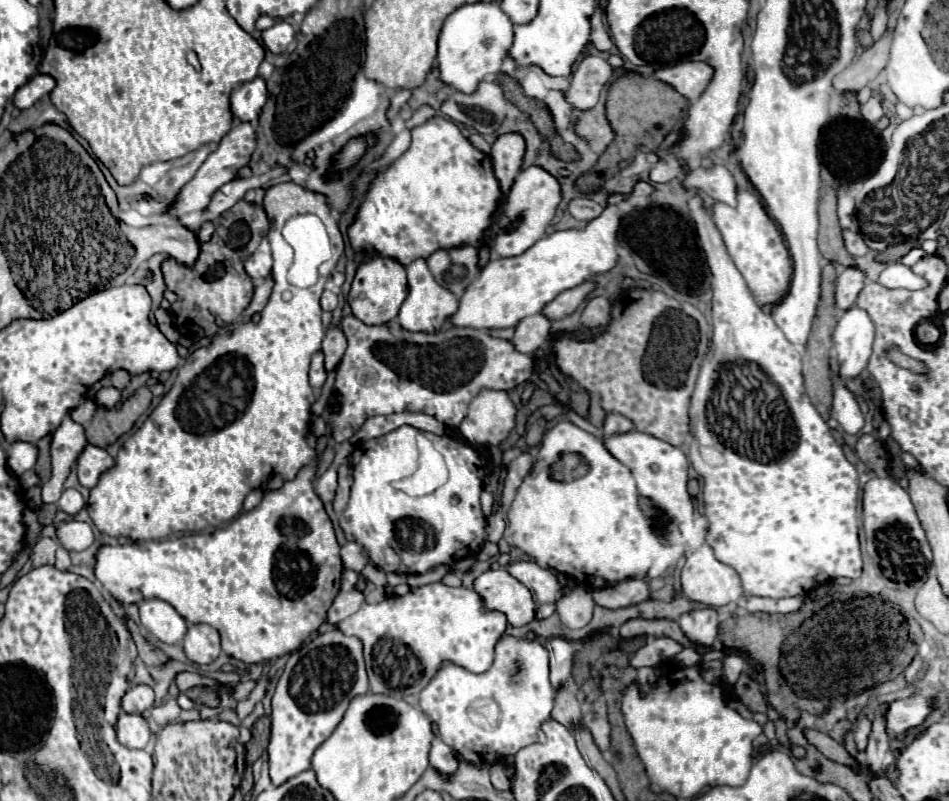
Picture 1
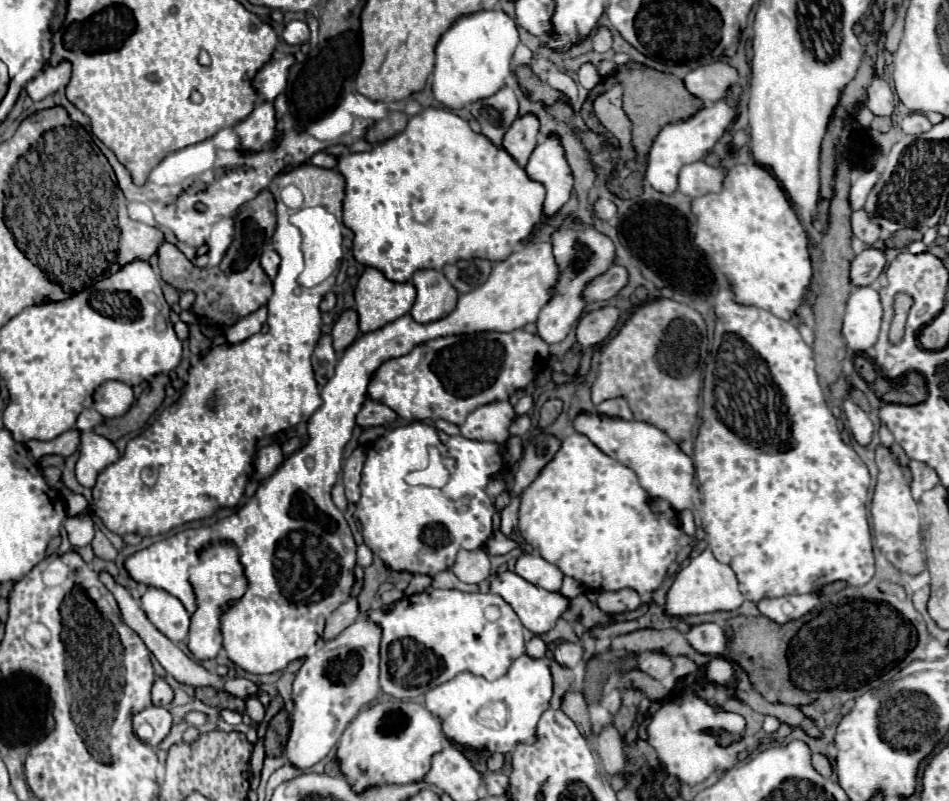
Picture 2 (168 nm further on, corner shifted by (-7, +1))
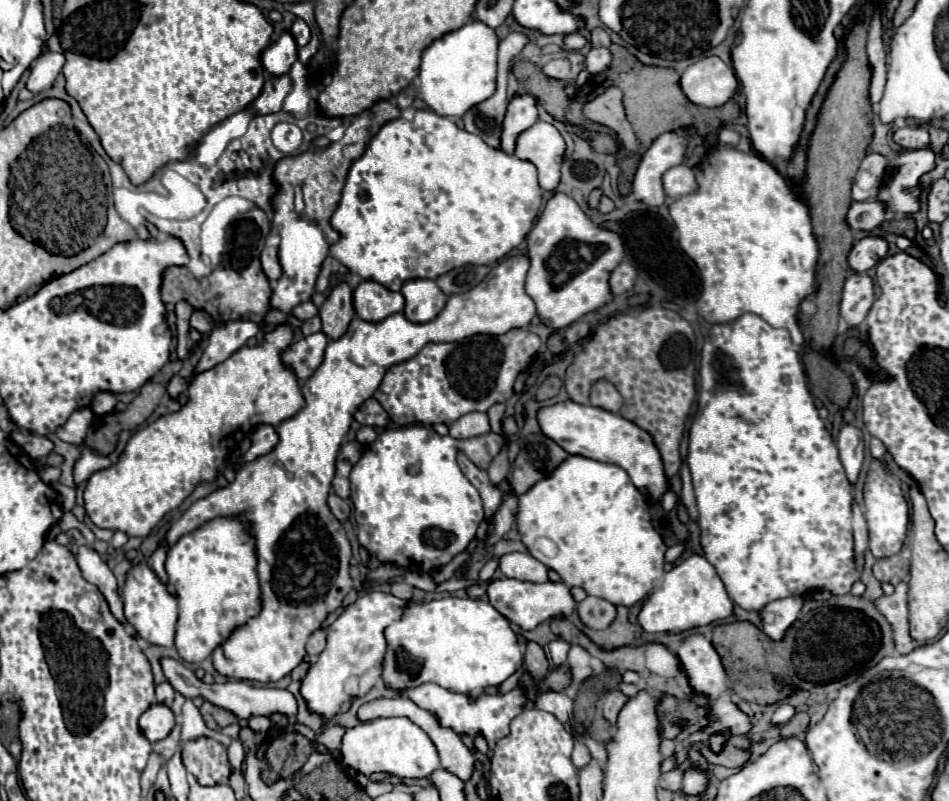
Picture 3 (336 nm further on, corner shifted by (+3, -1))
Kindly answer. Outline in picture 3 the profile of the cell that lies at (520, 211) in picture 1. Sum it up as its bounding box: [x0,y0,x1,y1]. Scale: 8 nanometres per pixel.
[516,122,566,192]

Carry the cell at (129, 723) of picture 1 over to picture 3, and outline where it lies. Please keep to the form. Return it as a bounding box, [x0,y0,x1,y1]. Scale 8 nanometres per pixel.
[138,704,174,744]

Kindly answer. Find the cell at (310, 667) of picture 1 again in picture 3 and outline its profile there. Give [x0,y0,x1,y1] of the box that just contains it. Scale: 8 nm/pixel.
[300,592,406,722]

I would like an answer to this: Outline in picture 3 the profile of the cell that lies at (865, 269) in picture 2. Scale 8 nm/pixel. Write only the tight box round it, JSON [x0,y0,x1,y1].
[848,236,888,272]

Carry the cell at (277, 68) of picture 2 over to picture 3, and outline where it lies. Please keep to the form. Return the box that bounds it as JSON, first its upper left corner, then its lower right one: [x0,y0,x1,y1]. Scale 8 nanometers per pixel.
[262,32,298,76]

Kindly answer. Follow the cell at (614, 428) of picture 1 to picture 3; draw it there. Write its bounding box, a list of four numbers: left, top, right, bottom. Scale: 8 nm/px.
[590,380,622,414]

